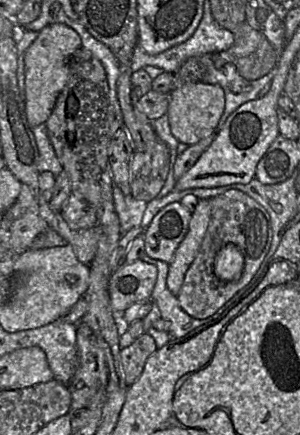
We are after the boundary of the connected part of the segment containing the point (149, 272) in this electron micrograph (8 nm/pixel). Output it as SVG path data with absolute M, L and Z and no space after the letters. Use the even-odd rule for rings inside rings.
M142 260L125 264L113 272L109 279L108 292L114 318L122 317L122 313L132 304L150 300L156 279L157 267Z

